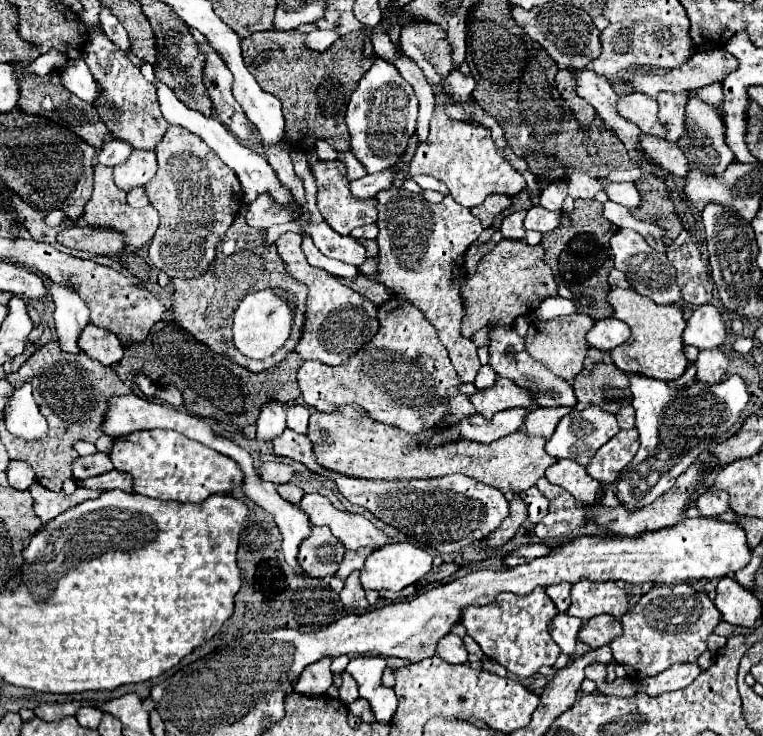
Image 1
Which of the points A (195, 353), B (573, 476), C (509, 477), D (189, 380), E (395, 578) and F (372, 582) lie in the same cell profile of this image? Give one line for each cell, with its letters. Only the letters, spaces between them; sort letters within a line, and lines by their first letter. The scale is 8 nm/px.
A D
B
C
E F

